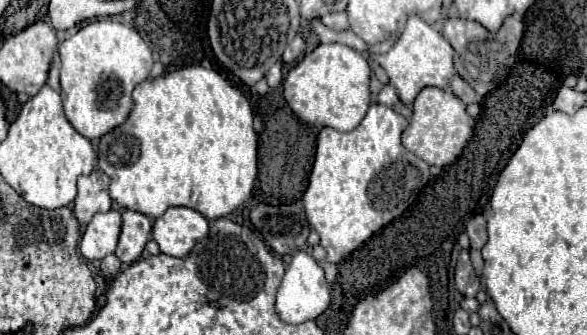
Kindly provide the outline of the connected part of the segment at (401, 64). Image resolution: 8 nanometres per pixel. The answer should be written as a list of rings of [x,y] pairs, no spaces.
[[[411,16],[407,20],[407,26],[397,44],[385,54],[373,54],[373,60],[389,74],[389,84],[397,90],[397,96],[405,106],[413,104],[415,96],[427,86],[447,88],[455,72],[451,44],[441,36],[441,32],[417,16]]]

